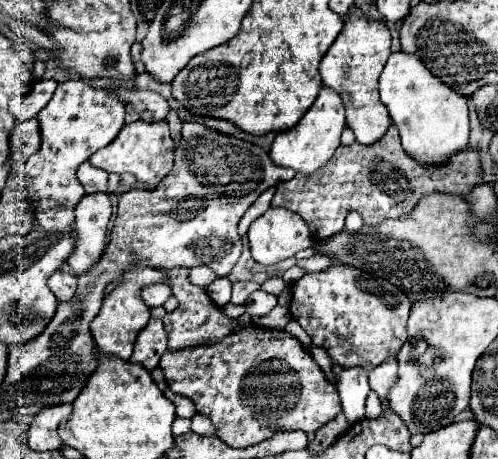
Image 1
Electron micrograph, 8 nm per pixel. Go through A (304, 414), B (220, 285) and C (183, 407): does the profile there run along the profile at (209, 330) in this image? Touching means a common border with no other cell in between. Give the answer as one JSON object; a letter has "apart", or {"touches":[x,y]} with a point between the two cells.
{"A":{"touches":[207,344]},"B":{"touches":[212,299]},"C":"apart"}

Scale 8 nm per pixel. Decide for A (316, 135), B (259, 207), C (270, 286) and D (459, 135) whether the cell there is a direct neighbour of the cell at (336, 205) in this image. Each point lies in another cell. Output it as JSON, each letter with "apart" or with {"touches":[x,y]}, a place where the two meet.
{"A":{"touches":[320,167]},"B":{"touches":[272,196]},"C":"apart","D":{"touches":[421,160]}}

